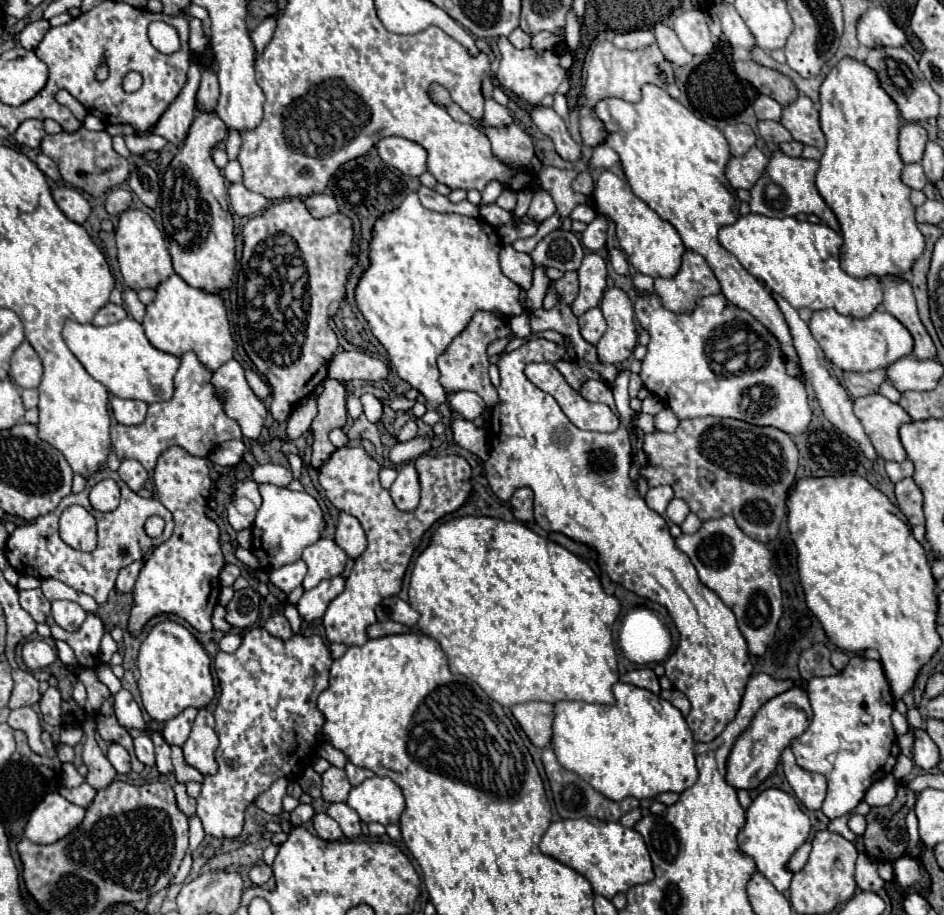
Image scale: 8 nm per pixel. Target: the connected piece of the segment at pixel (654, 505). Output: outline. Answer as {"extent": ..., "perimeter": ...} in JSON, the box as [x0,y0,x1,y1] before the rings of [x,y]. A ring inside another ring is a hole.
{"extent":[645,485,673,515],"perimeter":[[[659,485],[659,487],[651,487],[645,495],[645,503],[649,505],[649,509],[657,511],[659,515],[665,515],[665,507],[667,503],[673,499],[673,489],[669,485]]]}

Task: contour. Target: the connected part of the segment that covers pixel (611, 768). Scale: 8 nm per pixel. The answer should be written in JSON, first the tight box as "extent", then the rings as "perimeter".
{"extent":[551,683,697,801],"perimeter":[[[615,683],[613,693],[617,703],[611,705],[593,705],[583,701],[559,701],[555,703],[555,721],[553,721],[553,741],[551,747],[565,769],[575,771],[583,781],[593,785],[599,793],[611,801],[621,801],[625,797],[637,799],[655,799],[661,793],[683,793],[697,781],[695,767],[695,739],[693,731],[687,727],[683,715],[669,701],[653,695],[647,689],[639,689],[627,683]]]}

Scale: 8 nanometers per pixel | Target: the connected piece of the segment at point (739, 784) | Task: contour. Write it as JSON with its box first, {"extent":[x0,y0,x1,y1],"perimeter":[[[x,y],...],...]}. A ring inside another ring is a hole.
{"extent":[727,687,811,791],"perimeter":[[[793,687],[787,693],[781,693],[773,699],[769,699],[753,717],[751,725],[737,737],[729,759],[727,759],[727,783],[733,789],[745,789],[751,791],[759,783],[763,783],[777,767],[777,761],[781,757],[781,751],[791,745],[795,737],[799,737],[811,721],[811,707],[807,699],[807,691]]]}

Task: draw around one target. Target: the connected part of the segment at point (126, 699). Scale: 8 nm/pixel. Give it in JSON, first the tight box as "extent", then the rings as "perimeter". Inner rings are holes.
{"extent":[113,689,145,731],"perimeter":[[[121,689],[113,697],[115,697],[115,715],[117,715],[119,723],[125,729],[139,729],[139,731],[143,731],[145,729],[145,721],[143,721],[139,705],[133,701],[131,693],[125,691],[125,689]]]}

